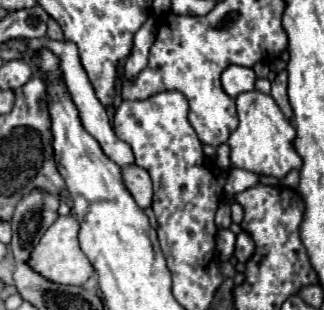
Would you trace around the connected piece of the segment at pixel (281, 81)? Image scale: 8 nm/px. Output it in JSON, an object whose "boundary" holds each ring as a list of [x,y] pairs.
{"boundary":[[[282,70],[282,72],[276,76],[276,80],[272,82],[272,98],[276,100],[276,104],[280,106],[280,110],[284,112],[284,116],[286,116],[286,118],[292,118],[294,112],[292,112],[292,108],[290,108],[286,88],[288,88],[288,74],[286,74],[286,70]]]}

